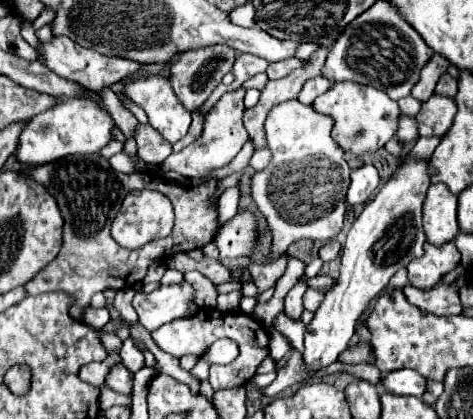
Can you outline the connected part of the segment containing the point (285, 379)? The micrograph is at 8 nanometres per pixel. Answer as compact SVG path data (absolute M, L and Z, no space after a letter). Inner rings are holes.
M293 350L291 352L291 358L287 362L289 362L287 366L283 366L283 368L277 370L275 382L271 386L263 388L263 392L265 392L267 398L279 396L285 388L293 388L295 384L299 384L299 382L303 382L307 378L309 372L307 372L307 368L303 364L303 358L301 358L301 352L299 350Z

